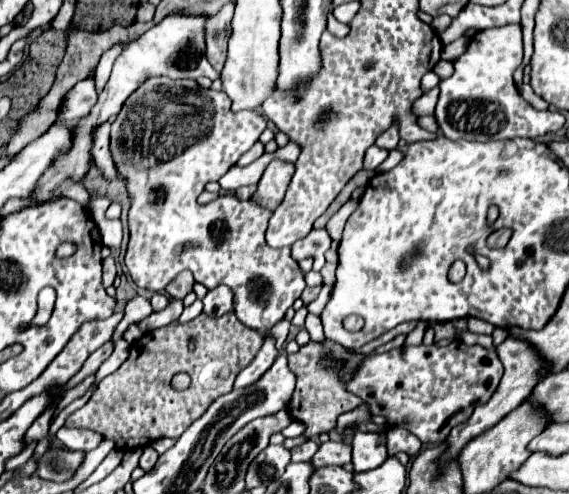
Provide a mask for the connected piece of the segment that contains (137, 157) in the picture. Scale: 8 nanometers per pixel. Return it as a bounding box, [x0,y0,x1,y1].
[110,78,306,388]

